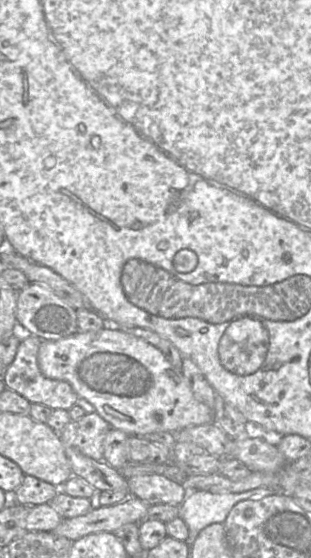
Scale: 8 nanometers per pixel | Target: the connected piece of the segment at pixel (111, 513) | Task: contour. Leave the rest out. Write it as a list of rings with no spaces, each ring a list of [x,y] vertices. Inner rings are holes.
[[[134,496],[109,506],[95,505],[84,515],[63,519],[51,532],[73,542],[89,534],[113,533],[125,524],[145,520],[149,506],[147,502]]]

